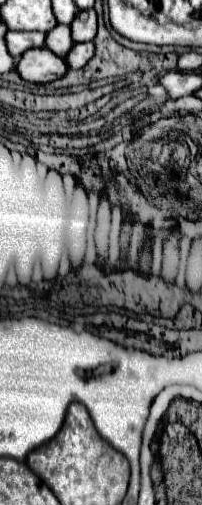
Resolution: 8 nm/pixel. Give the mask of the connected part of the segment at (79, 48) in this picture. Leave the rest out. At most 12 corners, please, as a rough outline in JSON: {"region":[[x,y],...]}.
{"region":[[75,43],[65,59],[71,69],[81,69],[93,55],[95,43]]}

